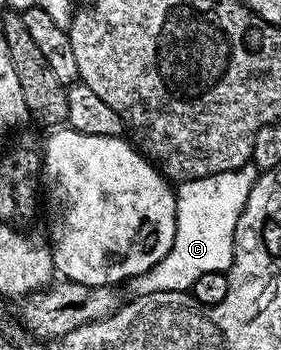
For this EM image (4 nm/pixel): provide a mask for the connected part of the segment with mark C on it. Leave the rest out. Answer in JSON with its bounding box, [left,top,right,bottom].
[128,164,258,296]

